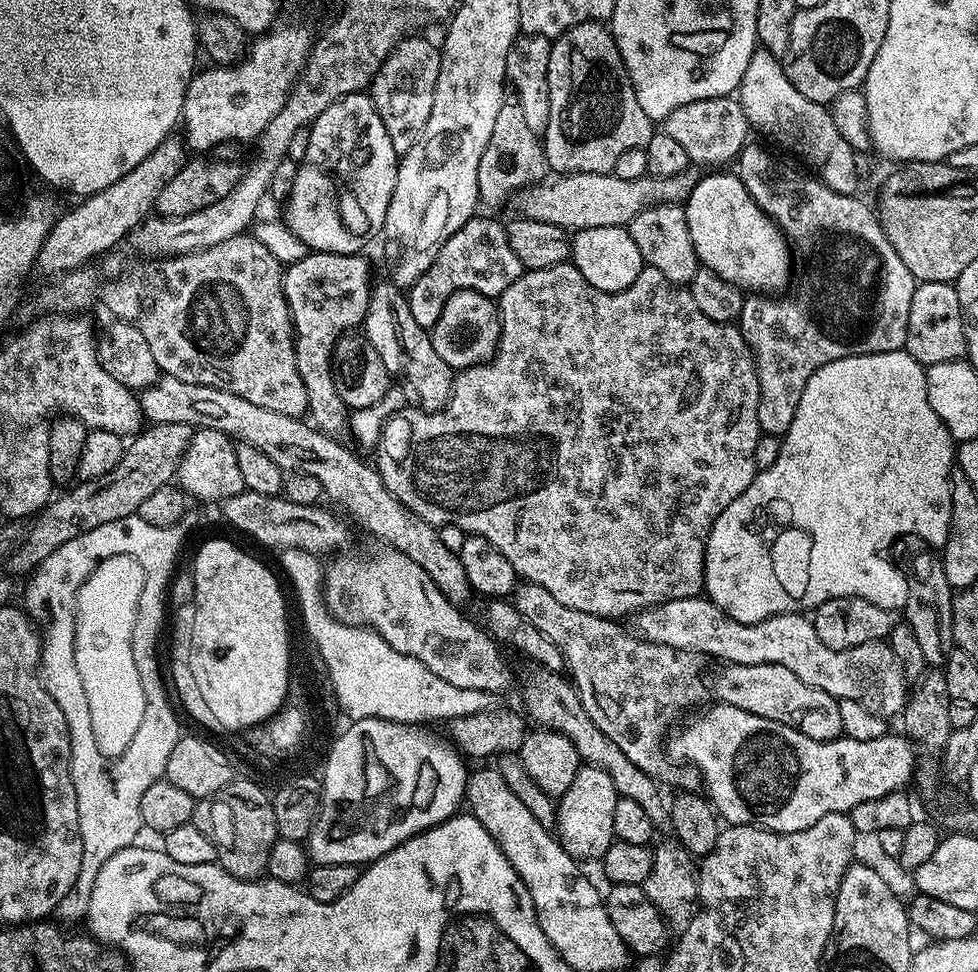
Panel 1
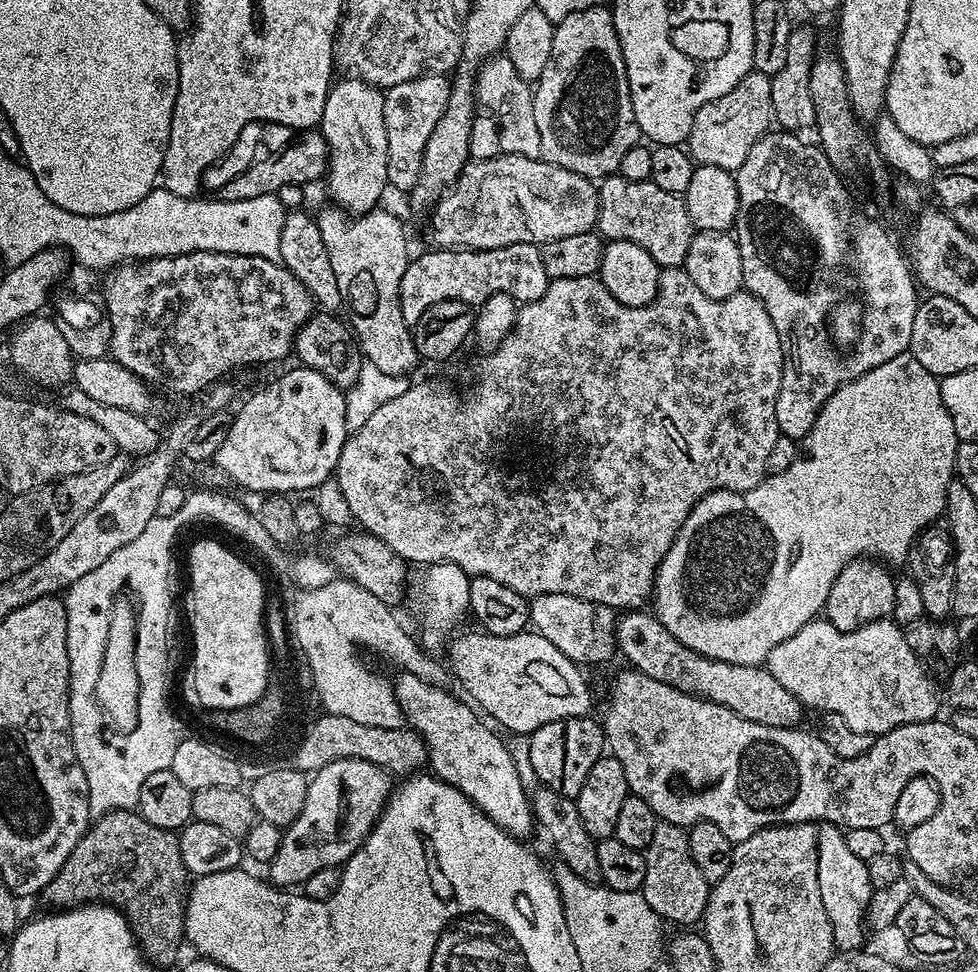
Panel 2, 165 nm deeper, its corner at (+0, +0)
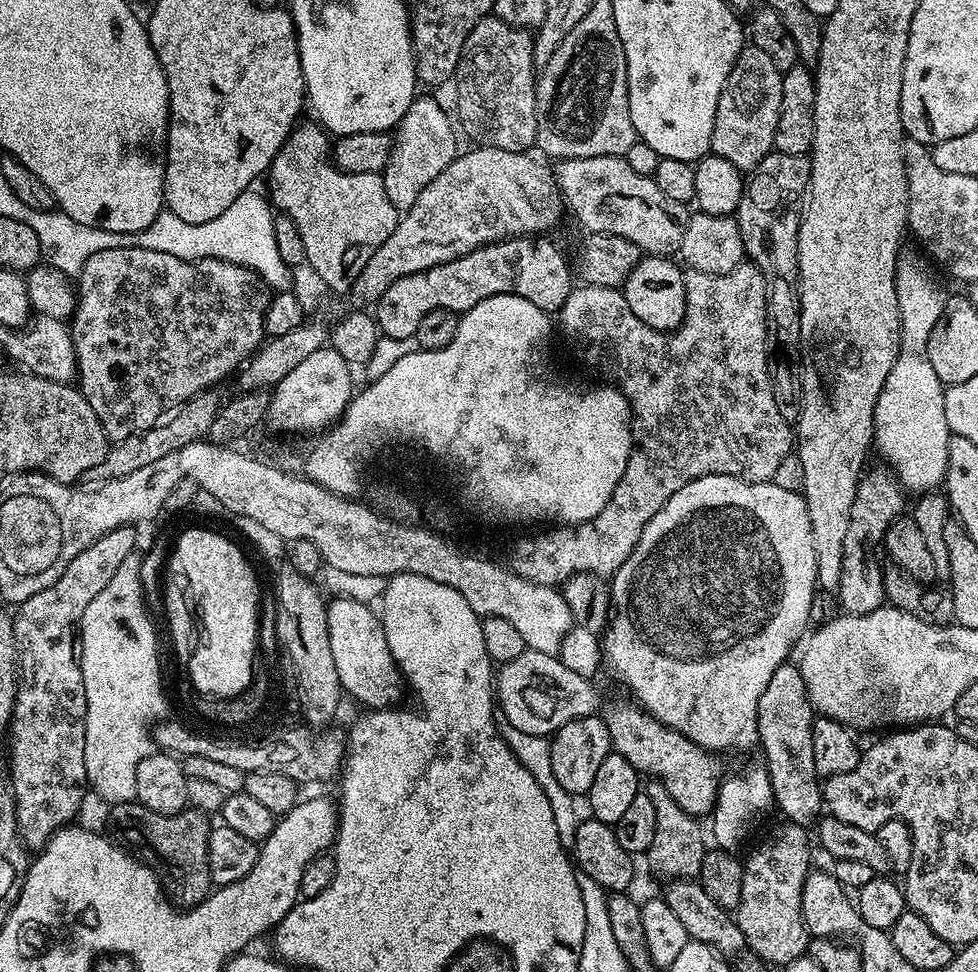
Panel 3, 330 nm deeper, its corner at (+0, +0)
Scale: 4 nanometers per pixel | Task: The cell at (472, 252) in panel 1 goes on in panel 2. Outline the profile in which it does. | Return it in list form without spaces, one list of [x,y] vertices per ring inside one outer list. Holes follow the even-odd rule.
[[[511,244],[501,248],[436,248],[424,252],[420,257],[409,259],[406,274],[400,279],[400,318],[408,325],[415,326],[418,318],[438,302],[461,300],[463,304],[479,306],[494,294],[506,294],[517,302],[542,298],[548,289],[549,278],[546,266],[542,266],[540,248],[534,244]]]

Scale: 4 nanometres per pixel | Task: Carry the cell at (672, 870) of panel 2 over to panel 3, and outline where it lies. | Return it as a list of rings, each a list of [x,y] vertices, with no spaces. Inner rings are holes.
[[[649,779],[646,784],[646,791],[650,802],[654,802],[654,810],[658,817],[656,829],[654,830],[654,842],[650,842],[646,853],[648,859],[648,868],[656,876],[661,876],[664,882],[674,880],[691,880],[699,877],[700,867],[702,866],[702,858],[706,851],[704,845],[704,836],[706,840],[706,832],[700,829],[701,821],[697,817],[686,814],[686,810],[682,810],[682,806],[678,806],[678,802],[674,800],[666,790],[666,786],[662,786],[658,780]]]

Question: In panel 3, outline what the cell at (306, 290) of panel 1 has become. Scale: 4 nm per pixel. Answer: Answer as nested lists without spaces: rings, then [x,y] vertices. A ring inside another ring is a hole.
[[[138,247],[98,250],[98,254],[86,258],[78,277],[78,299],[70,317],[70,331],[76,347],[78,387],[86,402],[90,402],[90,410],[98,414],[98,422],[102,422],[104,433],[107,434],[109,441],[125,440],[130,438],[130,434],[150,430],[155,424],[161,423],[173,410],[183,408],[185,402],[195,398],[199,392],[215,389],[219,380],[226,379],[232,371],[233,375],[261,347],[266,336],[264,313],[261,305],[252,304],[252,280],[254,281],[252,269],[243,268],[242,265],[234,262],[183,260],[174,258],[174,254],[162,254],[158,250]]]

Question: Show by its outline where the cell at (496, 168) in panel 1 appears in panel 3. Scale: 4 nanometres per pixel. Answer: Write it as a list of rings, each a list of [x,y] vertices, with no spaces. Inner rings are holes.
[[[494,15],[485,16],[468,32],[456,67],[455,115],[459,127],[461,124],[477,145],[528,152],[536,142],[537,79],[532,63],[532,36]]]

